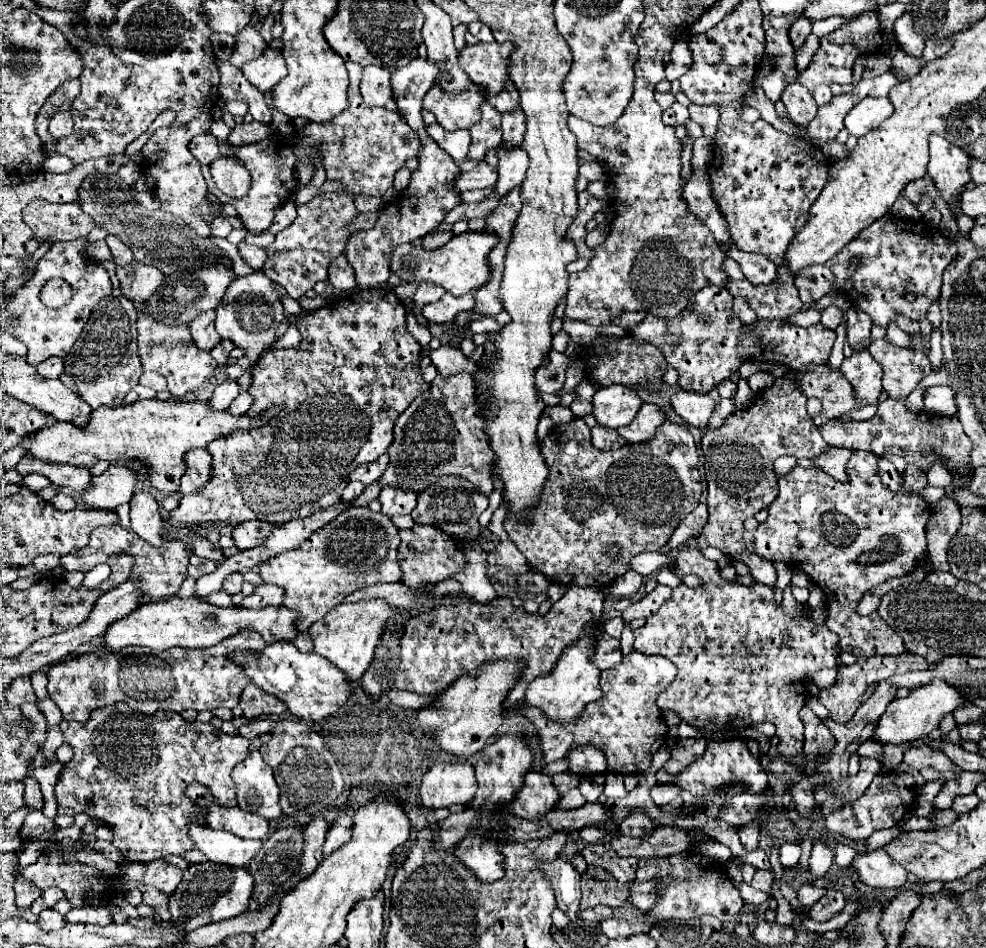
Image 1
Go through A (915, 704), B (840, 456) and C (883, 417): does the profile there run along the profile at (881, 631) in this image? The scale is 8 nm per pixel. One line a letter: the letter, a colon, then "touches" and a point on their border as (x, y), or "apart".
A: apart
B: touches (833, 476)
C: touches (917, 466)

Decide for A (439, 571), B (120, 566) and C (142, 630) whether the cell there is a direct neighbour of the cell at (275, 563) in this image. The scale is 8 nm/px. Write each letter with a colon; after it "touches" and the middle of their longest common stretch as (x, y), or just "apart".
A: touches (397, 555)
B: apart
C: touches (295, 611)

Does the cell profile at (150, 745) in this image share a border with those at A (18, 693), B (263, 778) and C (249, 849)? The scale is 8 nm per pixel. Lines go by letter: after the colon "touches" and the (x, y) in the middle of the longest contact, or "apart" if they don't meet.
A: apart
B: touches (232, 779)
C: touches (188, 833)

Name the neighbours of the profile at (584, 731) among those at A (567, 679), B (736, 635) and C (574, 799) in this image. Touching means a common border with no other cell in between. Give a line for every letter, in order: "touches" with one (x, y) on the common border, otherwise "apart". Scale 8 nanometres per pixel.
A: touches (579, 716)
B: touches (669, 661)
C: apart

